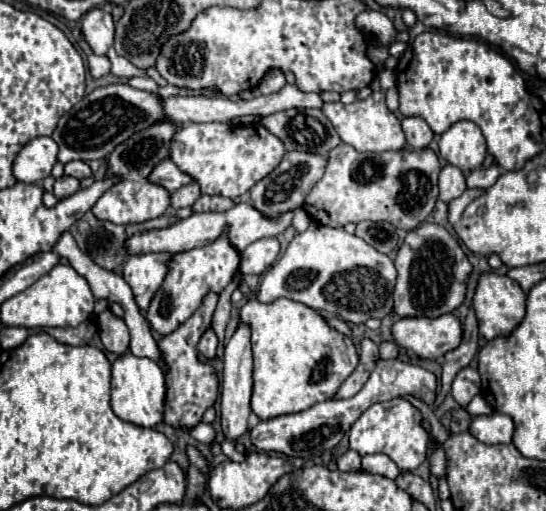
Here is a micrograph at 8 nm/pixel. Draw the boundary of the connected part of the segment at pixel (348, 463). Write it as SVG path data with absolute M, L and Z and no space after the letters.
M347 451L337 459L339 471L361 471L361 455L357 451Z

